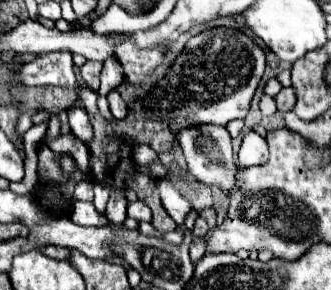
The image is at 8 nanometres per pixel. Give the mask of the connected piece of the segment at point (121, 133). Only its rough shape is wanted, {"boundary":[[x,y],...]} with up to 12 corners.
{"boundary":[[231,28],[185,44],[121,122],[89,116],[89,176],[131,188],[133,146],[245,118],[265,54]]}

